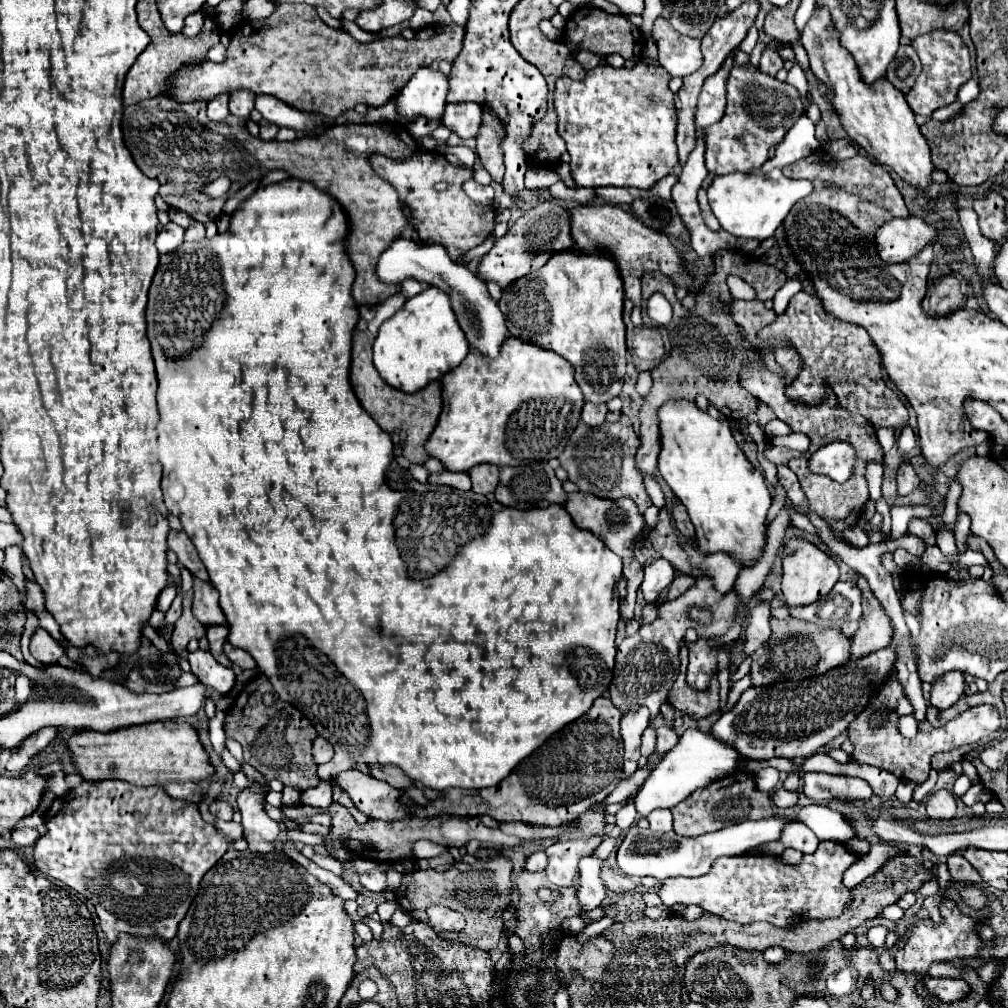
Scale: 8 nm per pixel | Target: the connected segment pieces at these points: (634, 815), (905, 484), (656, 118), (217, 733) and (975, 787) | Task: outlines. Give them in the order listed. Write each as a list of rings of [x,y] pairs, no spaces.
[[[638,786],[637,789],[629,796],[628,803],[623,808],[621,808],[616,814],[616,818],[617,818],[616,825],[621,829],[622,832],[628,831],[631,825],[633,825],[633,823],[638,820],[639,815],[635,809],[633,802],[634,796],[636,795],[638,788],[640,788],[640,786]]]
[[[902,462],[896,473],[896,486],[898,496],[906,496],[910,494],[914,488],[918,488],[920,478],[914,468],[908,462]]]
[[[638,62],[632,70],[628,68],[614,68],[608,64],[598,64],[594,70],[588,70],[586,76],[582,80],[572,80],[568,76],[562,76],[556,80],[556,90],[554,90],[554,108],[558,118],[558,132],[566,142],[566,150],[570,154],[570,174],[574,178],[574,182],[582,188],[592,188],[592,186],[636,186],[636,188],[648,188],[652,186],[656,180],[660,180],[662,176],[666,176],[676,164],[678,164],[678,154],[676,154],[676,108],[674,108],[674,94],[668,88],[668,80],[670,74],[666,70],[660,68],[652,68],[646,66],[642,62]]]
[[[216,709],[216,715],[210,720],[210,742],[216,750],[218,756],[222,756],[222,752],[226,750],[226,736],[224,736],[225,713],[220,709]]]
[[[972,784],[970,786],[970,790],[962,796],[962,802],[966,804],[966,806],[974,806],[976,802],[988,802],[992,798],[992,794],[984,788],[984,786],[980,786],[980,784]]]

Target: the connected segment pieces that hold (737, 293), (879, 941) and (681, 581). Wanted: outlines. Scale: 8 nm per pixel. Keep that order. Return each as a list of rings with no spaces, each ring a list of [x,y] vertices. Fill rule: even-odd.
[[[729,275],[727,277],[727,285],[734,299],[748,301],[750,297],[754,297],[753,288],[740,277]]]
[[[874,926],[874,928],[868,930],[866,936],[868,936],[870,946],[880,948],[880,946],[884,946],[884,938],[886,938],[886,934],[888,934],[888,928],[886,928],[886,926]]]
[[[684,574],[676,576],[674,582],[666,588],[666,600],[674,600],[674,598],[678,598],[678,596],[684,594],[692,584],[694,584],[694,578],[692,578],[692,576],[684,576]]]

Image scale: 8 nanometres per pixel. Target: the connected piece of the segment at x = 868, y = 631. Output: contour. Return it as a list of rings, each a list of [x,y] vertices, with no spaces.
[[[856,576],[858,588],[862,592],[862,606],[864,614],[860,620],[860,628],[856,630],[852,638],[852,656],[862,658],[870,652],[876,652],[880,648],[886,648],[892,640],[892,626],[884,610],[880,608],[878,600],[874,598],[868,582],[864,576]]]

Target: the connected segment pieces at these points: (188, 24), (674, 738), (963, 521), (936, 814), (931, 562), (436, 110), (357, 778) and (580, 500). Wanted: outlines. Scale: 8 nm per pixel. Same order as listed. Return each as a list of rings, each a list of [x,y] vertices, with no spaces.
[[[200,10],[200,12],[194,12],[194,14],[190,14],[190,16],[186,18],[184,28],[182,28],[182,34],[186,34],[186,36],[196,36],[196,34],[200,34],[202,26],[204,26],[204,12]]]
[[[658,731],[657,745],[654,754],[663,754],[671,750],[678,743],[678,736],[675,731]]]
[[[960,512],[958,526],[956,526],[956,542],[958,544],[964,544],[968,540],[968,536],[970,536],[970,518]]]
[[[938,790],[926,800],[926,814],[930,818],[954,818],[956,810],[956,796],[950,790]]]
[[[927,546],[921,559],[922,562],[932,570],[946,572],[952,568],[947,557],[941,553],[937,546]]]
[[[428,66],[418,68],[396,98],[398,114],[404,114],[406,122],[412,122],[418,114],[440,118],[444,112],[448,86],[450,78],[442,70],[432,70]]]
[[[360,770],[340,772],[332,776],[332,780],[340,784],[354,806],[372,820],[400,820],[410,812],[408,806],[396,800],[400,790],[372,776],[364,776]]]
[[[574,492],[574,494],[568,494],[564,508],[568,510],[568,514],[572,516],[572,520],[578,528],[590,530],[592,534],[596,534],[612,552],[616,552],[622,558],[632,556],[636,542],[642,538],[648,538],[648,532],[650,532],[646,522],[644,522],[644,516],[640,516],[636,504],[630,498],[604,500],[604,498],[598,498],[592,494]]]

